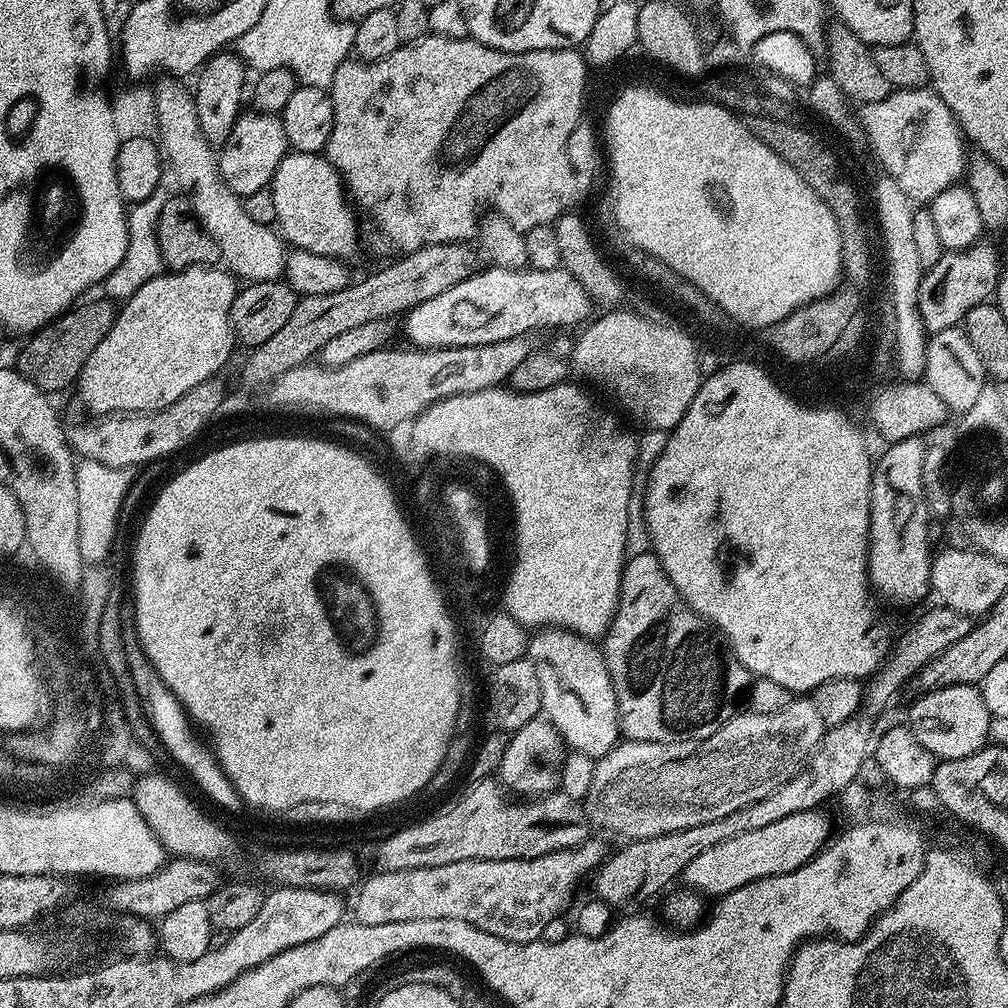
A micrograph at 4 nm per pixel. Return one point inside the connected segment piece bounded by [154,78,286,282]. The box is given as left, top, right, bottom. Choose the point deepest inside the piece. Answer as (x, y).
(252, 249)

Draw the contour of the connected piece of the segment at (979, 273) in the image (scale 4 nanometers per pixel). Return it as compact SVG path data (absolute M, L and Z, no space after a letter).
M977 242L963 250L948 250L920 279L920 293L916 309L924 323L925 333L955 328L974 306L985 303L995 293L1001 265L996 264L996 248Z

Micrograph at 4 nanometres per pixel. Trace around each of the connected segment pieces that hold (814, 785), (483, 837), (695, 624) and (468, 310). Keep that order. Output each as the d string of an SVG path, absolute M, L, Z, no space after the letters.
M945 606L937 607L922 613L905 630L897 646L895 643L889 651L888 659L880 665L880 671L868 677L863 685L864 699L860 711L846 722L831 725L825 731L823 740L808 763L792 780L788 780L766 798L754 802L749 808L734 810L734 814L718 818L718 822L702 822L702 826L686 826L686 830L674 830L670 834L625 843L625 848L613 856L611 853L591 877L590 885L592 884L593 890L596 891L593 892L595 899L613 910L624 908L627 904L640 904L643 900L658 895L671 880L679 881L686 866L710 846L729 841L730 838L749 833L750 830L759 830L772 822L778 822L779 819L798 814L799 811L819 809L831 796L832 799L839 797L840 793L846 790L846 786L857 783L858 769L862 767L862 762L870 758L873 751L874 733L877 731L876 719L883 714L884 707L903 690L904 683L911 676L913 679L920 669L925 668L938 654L942 654L942 650L970 634L973 617Z
M492 778L475 781L471 786L473 788L453 808L448 808L437 816L428 816L425 820L417 819L414 822L416 834L412 834L412 838L414 838L414 846L418 844L420 850L418 868L446 866L446 862L463 860L529 860L538 858L542 854L576 848L582 841L589 839L590 821L584 813L583 803L570 798L563 790L549 792L547 796L521 802L519 799L509 798L505 789Z
M655 552L628 556L620 579L620 601L612 625L602 640L604 661L614 686L621 733L638 742L686 742L705 740L730 717L737 715L736 699L750 687L750 673L711 624L678 594Z
M484 266L481 272L473 271L465 280L458 282L458 286L450 286L450 290L430 298L430 302L422 302L409 310L403 317L404 336L408 339L405 341L413 348L486 346L490 342L527 336L535 333L535 328L566 330L568 329L566 327L574 324L583 325L593 315L592 308L594 309L594 301L584 289L584 284L578 282L578 278L562 266L554 270L538 270L531 266L522 268Z

